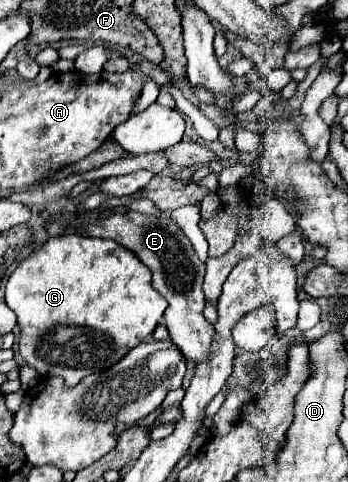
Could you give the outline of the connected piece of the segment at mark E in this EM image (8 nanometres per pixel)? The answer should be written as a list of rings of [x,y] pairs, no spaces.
[[[128,211],[124,215],[114,213],[104,219],[94,219],[82,225],[82,229],[90,237],[100,239],[114,239],[118,245],[136,253],[136,257],[152,271],[152,285],[154,289],[168,301],[168,309],[164,311],[164,321],[170,331],[170,339],[186,359],[194,363],[204,361],[210,353],[210,343],[214,337],[214,327],[204,319],[202,309],[206,305],[202,283],[206,265],[194,253],[188,237],[174,225],[170,219],[156,217],[156,215],[142,215],[136,211]]]

